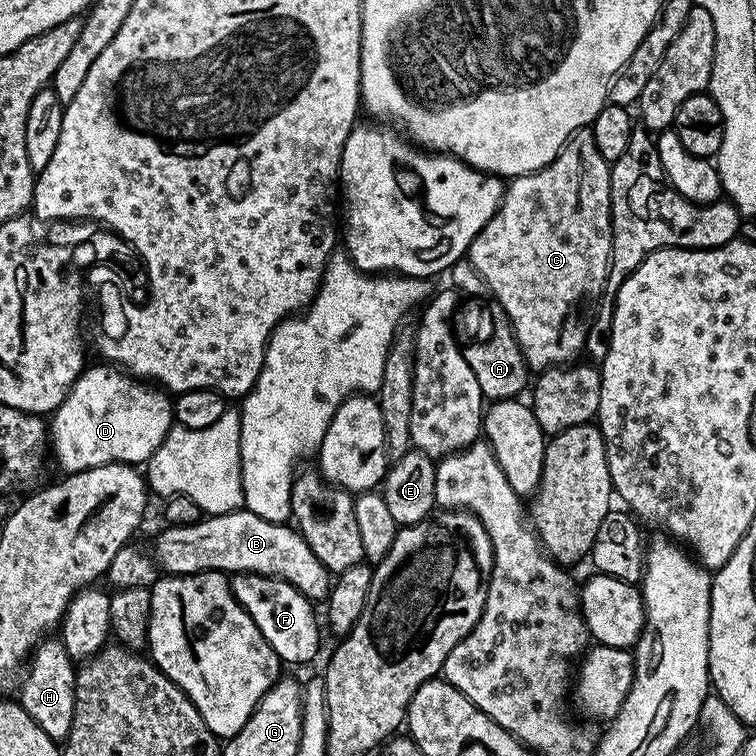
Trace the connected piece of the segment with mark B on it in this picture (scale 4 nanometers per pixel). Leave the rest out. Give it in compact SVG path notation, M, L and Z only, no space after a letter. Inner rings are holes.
M239 510L217 516L205 515L192 524L164 526L156 536L156 552L154 559L161 573L169 576L196 576L199 572L222 572L239 574L256 572L260 576L274 576L277 580L287 580L290 586L313 602L323 601L332 591L334 576L325 565L315 557L313 550L307 545L295 527L287 523L275 524L266 522L266 518L258 518L258 514L247 510Z

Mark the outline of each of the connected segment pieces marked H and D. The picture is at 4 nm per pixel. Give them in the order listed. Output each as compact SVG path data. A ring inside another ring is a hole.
M50 636L36 645L29 657L18 693L18 703L45 730L51 740L67 739L74 718L76 668L59 637Z
M104 362L97 368L85 367L66 398L51 413L50 448L53 453L56 451L61 473L107 464L143 465L174 425L172 400L159 387L137 382L123 371L111 372L107 367L111 368Z

